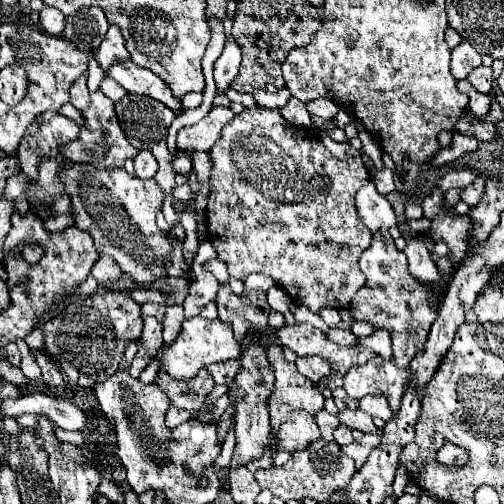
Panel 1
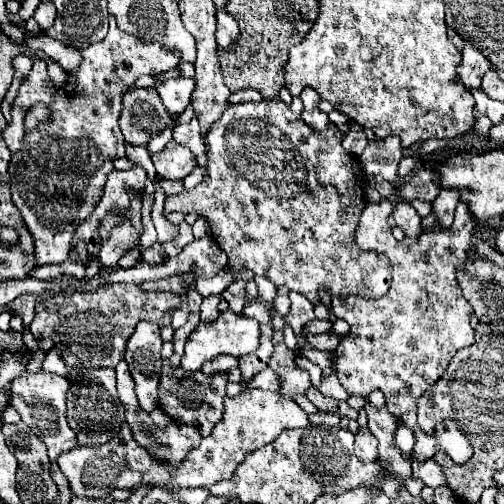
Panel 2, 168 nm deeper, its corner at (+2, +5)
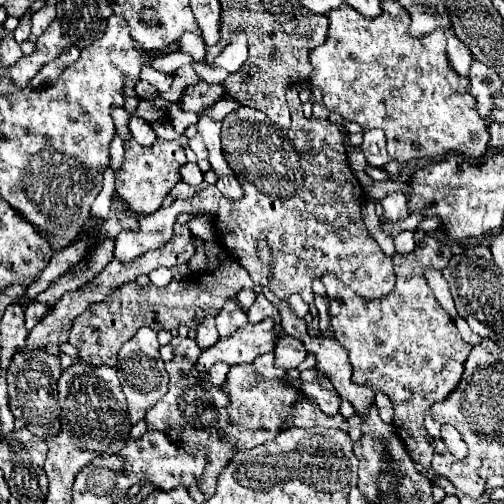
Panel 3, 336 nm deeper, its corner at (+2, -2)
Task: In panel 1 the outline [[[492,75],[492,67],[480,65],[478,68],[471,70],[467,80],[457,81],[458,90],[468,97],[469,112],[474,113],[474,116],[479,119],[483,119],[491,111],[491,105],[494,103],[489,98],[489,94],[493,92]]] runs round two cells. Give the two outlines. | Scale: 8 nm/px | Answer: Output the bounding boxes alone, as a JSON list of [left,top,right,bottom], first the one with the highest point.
[[468,65,493,95],[457,79,494,119]]

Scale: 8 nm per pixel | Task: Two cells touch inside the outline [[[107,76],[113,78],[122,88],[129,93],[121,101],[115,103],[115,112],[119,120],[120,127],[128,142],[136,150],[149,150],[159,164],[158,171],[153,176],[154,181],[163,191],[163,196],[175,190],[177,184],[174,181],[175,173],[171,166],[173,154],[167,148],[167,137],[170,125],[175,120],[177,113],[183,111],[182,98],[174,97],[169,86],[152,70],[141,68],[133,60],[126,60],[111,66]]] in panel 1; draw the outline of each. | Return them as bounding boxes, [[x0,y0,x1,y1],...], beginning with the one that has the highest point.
[[107,60,183,113],[115,94,177,196]]

